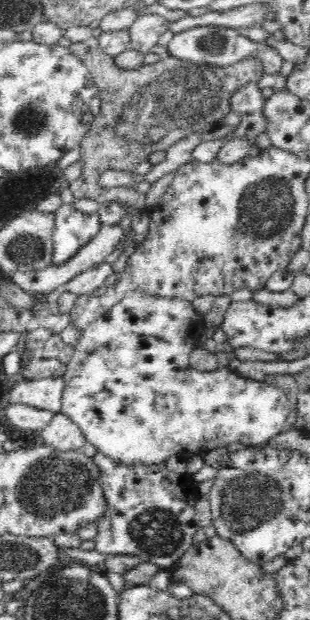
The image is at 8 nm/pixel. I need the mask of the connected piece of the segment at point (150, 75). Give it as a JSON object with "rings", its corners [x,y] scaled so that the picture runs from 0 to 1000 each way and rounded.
{"rings":[[[303,58],[229,69],[223,81],[300,121],[326,161],[323,182],[303,189],[297,205],[258,231],[258,285],[223,303],[268,327],[300,321],[323,329],[381,324],[452,339],[465,335],[471,315],[445,311],[435,300],[326,305],[313,294],[335,276],[419,273],[419,234],[406,231],[477,237],[497,231],[516,234],[516,244],[535,245],[581,224],[597,224],[597,218],[658,215],[697,197],[723,194],[748,179],[752,153],[797,134],[839,131],[855,119],[848,98],[826,85],[726,106],[616,100],[539,85],[506,102],[400,113],[374,108],[365,92],[316,77]]]}

